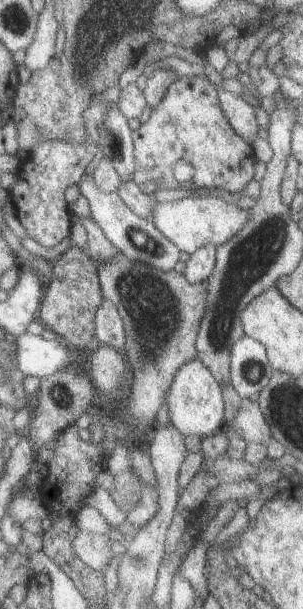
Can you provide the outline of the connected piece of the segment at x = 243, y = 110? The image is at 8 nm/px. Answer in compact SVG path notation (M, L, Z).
M221 87L216 89L217 103L222 116L230 128L244 141L251 143L258 137L260 128L255 123L253 108L240 96L229 93Z

